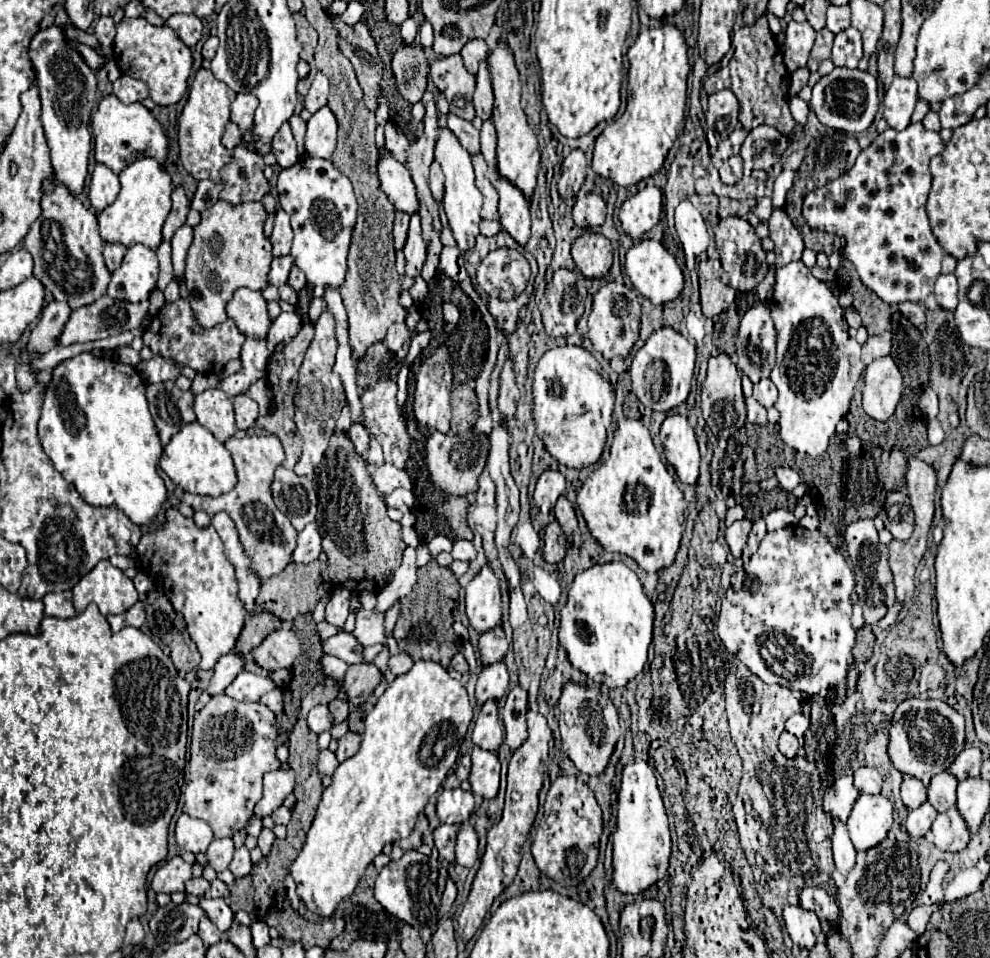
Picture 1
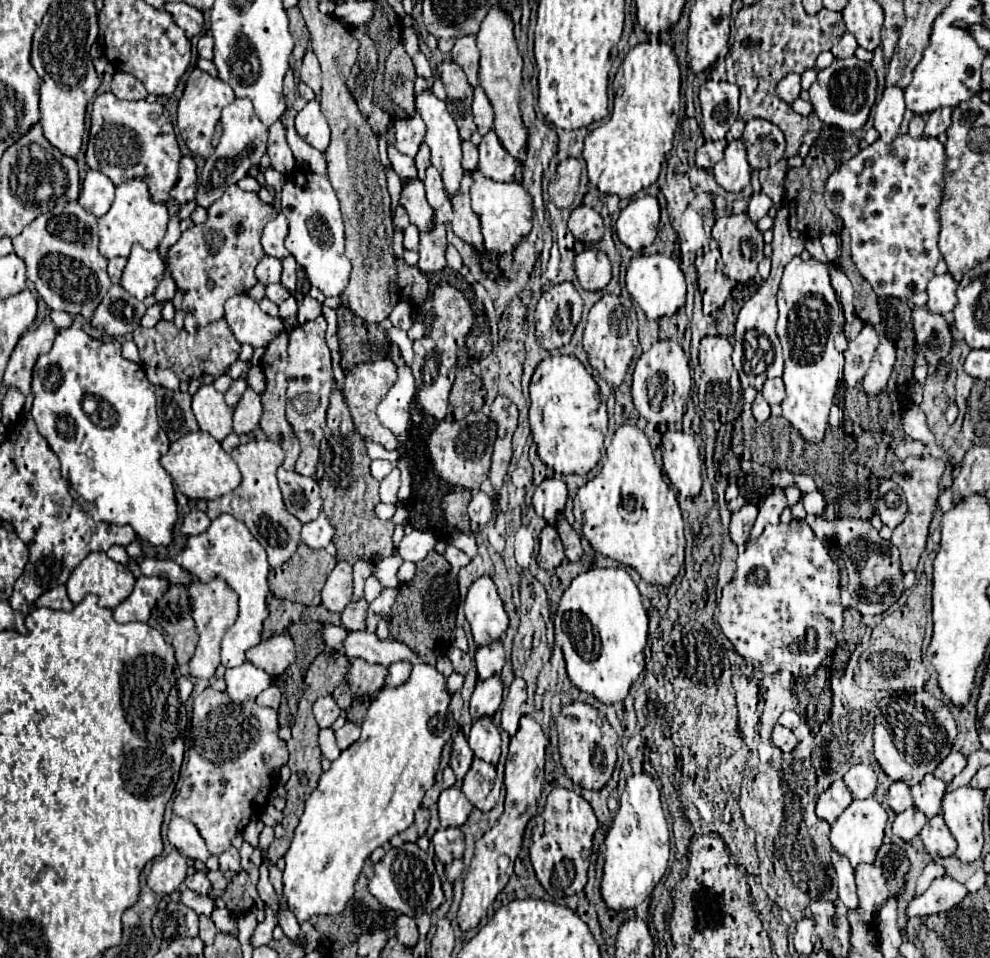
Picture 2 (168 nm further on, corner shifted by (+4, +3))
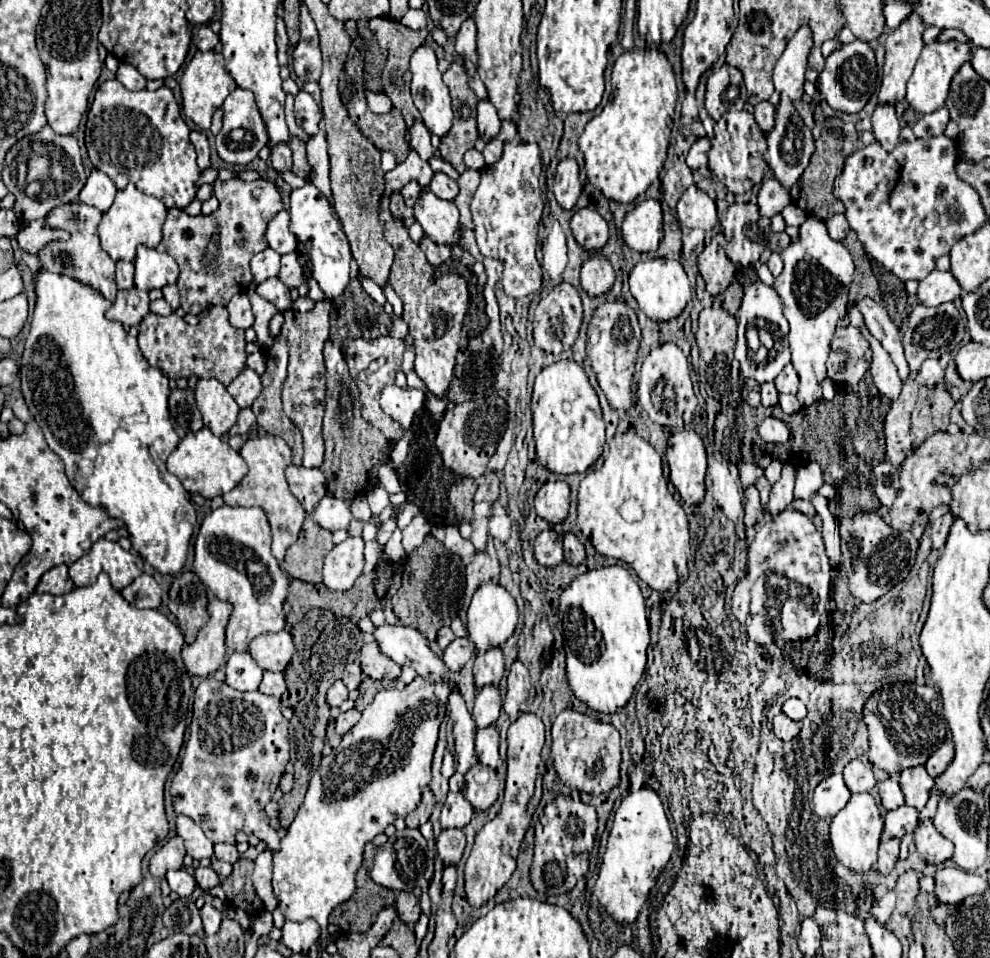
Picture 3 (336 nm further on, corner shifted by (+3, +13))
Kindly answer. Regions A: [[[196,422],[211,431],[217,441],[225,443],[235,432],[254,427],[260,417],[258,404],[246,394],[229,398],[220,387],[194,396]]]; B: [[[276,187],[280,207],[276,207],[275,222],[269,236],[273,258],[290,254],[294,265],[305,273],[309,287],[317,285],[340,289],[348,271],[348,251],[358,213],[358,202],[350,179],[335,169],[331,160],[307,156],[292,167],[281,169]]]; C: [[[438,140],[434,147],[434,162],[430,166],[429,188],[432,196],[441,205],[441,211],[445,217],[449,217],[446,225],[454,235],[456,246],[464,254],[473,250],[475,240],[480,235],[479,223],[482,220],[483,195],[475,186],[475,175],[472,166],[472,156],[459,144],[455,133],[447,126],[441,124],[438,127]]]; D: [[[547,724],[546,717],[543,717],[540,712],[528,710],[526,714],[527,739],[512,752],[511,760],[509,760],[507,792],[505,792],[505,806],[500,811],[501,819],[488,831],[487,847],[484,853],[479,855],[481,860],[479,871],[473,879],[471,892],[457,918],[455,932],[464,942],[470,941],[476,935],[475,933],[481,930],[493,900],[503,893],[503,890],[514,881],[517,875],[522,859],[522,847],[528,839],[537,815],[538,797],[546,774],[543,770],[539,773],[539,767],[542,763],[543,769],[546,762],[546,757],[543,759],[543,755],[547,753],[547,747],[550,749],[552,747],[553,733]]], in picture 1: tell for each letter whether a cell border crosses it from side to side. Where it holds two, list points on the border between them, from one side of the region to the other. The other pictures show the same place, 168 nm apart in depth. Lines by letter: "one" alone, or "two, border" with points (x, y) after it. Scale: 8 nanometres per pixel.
A: two, border (232, 398), (234, 414), (237, 430)
B: two, border (280, 207), (289, 217), (289, 223), (293, 231), (290, 253)
C: two, border (434, 162), (439, 165), (443, 175), (441, 204)
D: one

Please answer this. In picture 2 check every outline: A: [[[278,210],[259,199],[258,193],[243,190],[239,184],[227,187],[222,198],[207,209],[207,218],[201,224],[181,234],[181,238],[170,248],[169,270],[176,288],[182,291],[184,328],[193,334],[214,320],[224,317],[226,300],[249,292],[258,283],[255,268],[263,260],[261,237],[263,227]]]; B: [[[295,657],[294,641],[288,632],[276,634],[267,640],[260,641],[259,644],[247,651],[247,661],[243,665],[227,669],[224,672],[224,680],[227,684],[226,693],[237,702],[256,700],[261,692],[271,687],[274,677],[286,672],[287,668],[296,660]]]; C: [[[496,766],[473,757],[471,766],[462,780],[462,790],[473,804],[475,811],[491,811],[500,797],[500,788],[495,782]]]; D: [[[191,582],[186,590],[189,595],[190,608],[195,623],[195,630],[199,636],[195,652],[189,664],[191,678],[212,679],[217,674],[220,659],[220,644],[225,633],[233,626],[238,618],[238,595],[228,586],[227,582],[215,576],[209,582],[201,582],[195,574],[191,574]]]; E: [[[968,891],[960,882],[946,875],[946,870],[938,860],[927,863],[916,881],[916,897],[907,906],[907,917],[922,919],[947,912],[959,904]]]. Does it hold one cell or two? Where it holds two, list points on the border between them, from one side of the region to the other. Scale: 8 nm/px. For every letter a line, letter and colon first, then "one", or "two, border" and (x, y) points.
A: one
B: two, border (247, 661), (264, 669), (273, 677)
C: one
D: one
E: two, border (946, 875), (937, 877), (920, 895), (916, 896)

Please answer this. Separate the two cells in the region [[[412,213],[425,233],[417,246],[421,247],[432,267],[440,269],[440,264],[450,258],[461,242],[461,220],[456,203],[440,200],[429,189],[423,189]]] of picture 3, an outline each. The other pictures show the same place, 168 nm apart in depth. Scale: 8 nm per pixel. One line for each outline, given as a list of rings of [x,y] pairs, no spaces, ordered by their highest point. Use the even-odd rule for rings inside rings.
[[[423,189],[412,213],[432,242],[458,248],[461,242],[461,220],[456,203],[440,200],[429,189]]]
[[[424,235],[424,239],[422,239],[417,246],[421,247],[422,252],[425,253],[425,256],[428,259],[428,262],[436,269],[440,269],[440,264],[442,264],[442,262],[446,262],[446,260],[450,258],[450,254],[454,252],[451,246],[436,244],[426,235]]]

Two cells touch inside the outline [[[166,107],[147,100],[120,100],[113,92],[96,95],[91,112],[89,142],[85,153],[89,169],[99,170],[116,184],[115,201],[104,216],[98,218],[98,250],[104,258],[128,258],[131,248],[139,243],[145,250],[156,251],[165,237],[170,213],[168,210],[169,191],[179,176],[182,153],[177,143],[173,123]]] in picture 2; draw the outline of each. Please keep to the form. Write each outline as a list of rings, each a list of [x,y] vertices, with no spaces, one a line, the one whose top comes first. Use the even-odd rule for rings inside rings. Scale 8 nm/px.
[[[113,92],[96,95],[91,112],[89,142],[84,152],[86,164],[89,169],[103,172],[116,185],[131,178],[146,178],[152,200],[168,203],[169,191],[179,176],[182,157],[169,118],[166,107],[157,101],[120,100]]]
[[[146,178],[127,179],[116,185],[115,201],[108,212],[98,218],[99,253],[107,259],[128,258],[136,243],[145,250],[156,251],[165,237],[169,221],[168,203],[152,200]]]

